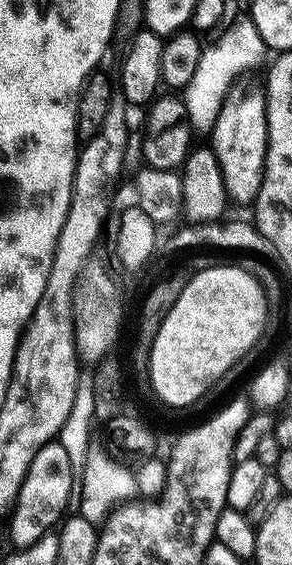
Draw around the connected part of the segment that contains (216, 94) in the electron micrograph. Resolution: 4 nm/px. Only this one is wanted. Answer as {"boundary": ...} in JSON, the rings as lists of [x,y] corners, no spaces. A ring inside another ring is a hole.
{"boundary":[[[245,16],[242,22],[234,24],[230,30],[220,31],[221,39],[214,46],[206,45],[199,56],[198,67],[190,82],[184,86],[183,101],[194,131],[212,131],[215,120],[219,116],[219,108],[231,88],[231,84],[242,74],[252,71],[253,66],[261,62],[261,57],[267,54],[267,47],[255,28],[253,19]]]}

